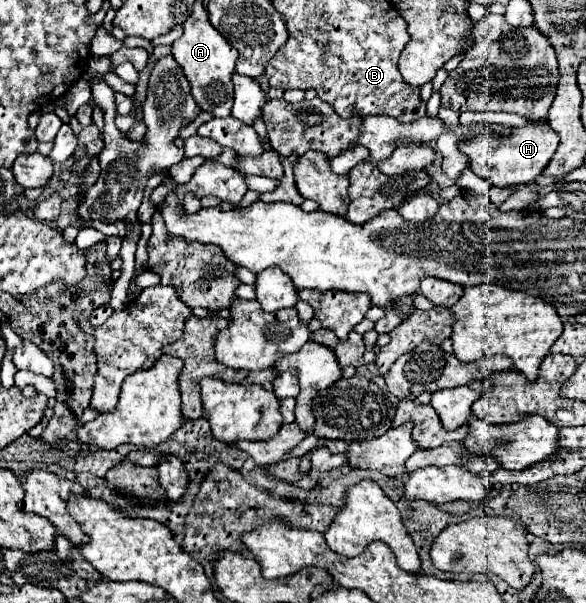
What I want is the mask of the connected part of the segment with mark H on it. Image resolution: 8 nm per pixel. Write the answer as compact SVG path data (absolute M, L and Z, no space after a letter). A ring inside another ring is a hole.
M527 119L529 123L525 127L511 129L509 137L497 137L491 133L481 133L481 137L459 141L457 149L471 157L471 171L475 175L487 179L495 187L515 187L515 185L527 185L535 181L537 175L543 173L545 165L551 161L551 157L559 145L559 135L551 129L547 119ZM501 147L501 153L497 149Z

